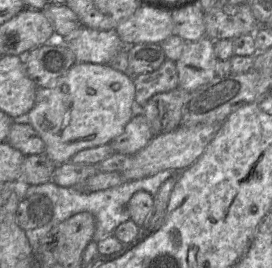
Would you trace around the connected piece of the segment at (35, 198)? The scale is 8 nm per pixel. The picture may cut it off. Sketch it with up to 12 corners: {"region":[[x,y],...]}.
{"region":[[49,197],[21,198],[16,222],[24,231],[47,224]]}

